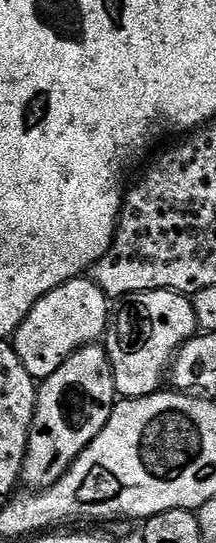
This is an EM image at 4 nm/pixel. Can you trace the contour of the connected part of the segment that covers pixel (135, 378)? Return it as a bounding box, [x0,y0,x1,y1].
[105,290,196,399]

